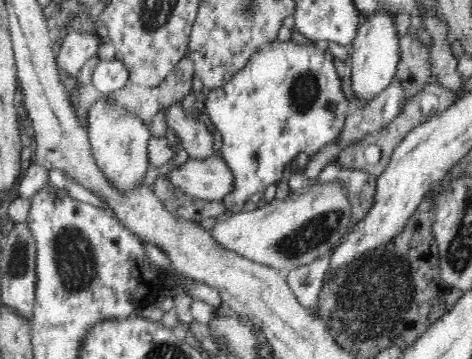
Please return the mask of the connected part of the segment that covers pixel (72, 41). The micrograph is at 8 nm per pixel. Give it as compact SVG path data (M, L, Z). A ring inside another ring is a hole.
M91 33L64 34L56 54L58 69L66 76L77 76L81 67L96 56L99 45L98 37Z

